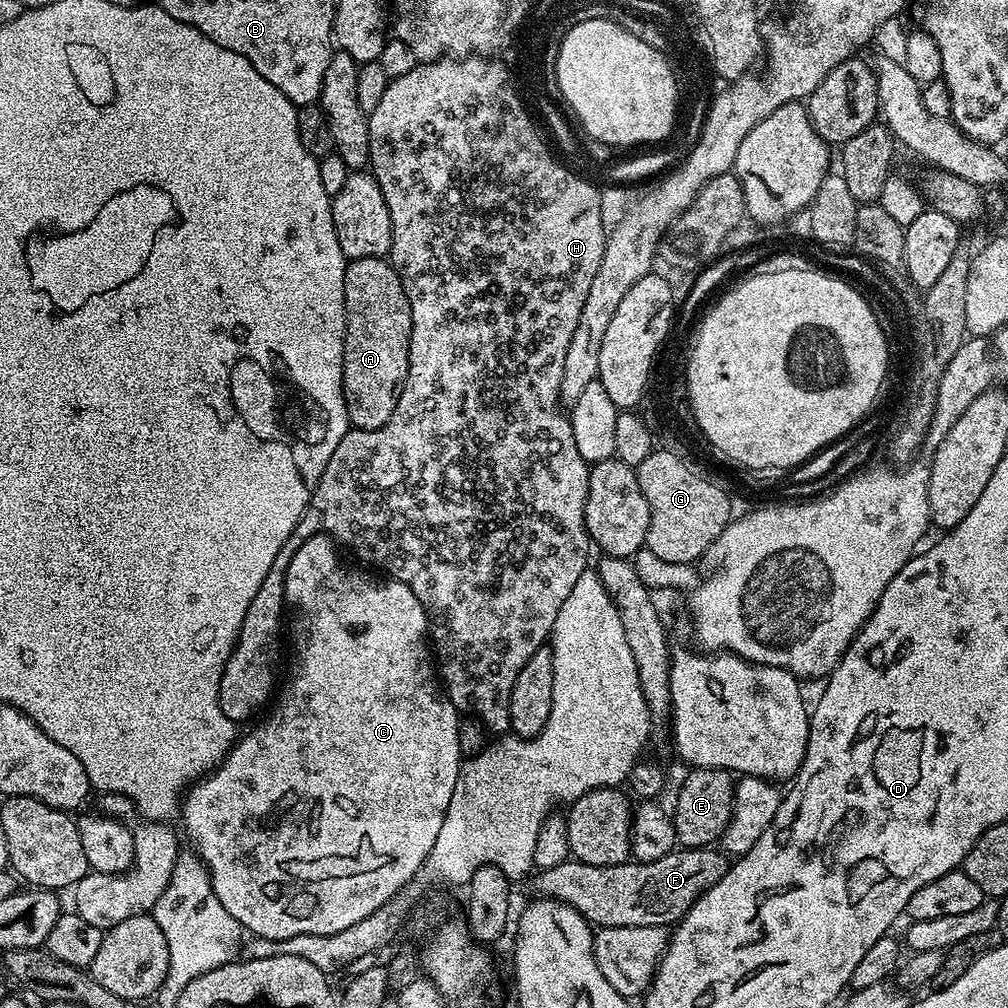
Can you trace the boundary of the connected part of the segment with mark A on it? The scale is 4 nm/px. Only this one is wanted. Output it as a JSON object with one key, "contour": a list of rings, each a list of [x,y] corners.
{"contour":[[[385,257],[348,260],[344,266],[344,401],[349,425],[378,430],[390,422],[408,373],[412,311],[400,275]]]}

